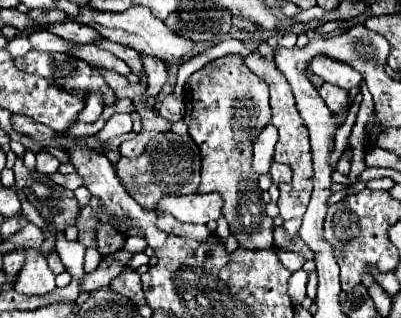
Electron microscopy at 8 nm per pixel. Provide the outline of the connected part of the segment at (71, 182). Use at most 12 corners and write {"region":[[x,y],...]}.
{"region":[[54,173],[52,181],[74,191],[82,185],[78,173]]}

